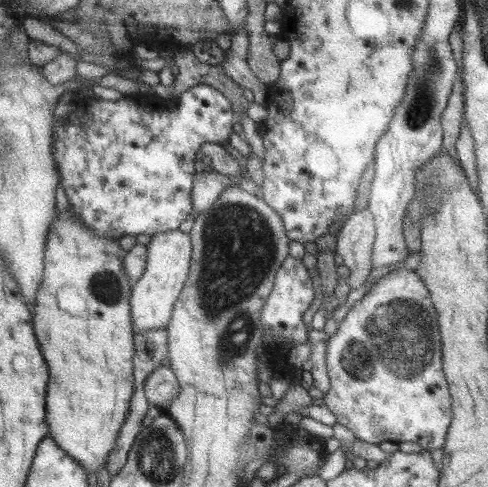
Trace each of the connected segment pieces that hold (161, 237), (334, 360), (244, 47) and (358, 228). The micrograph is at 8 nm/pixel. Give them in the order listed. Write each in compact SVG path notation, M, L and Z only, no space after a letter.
M179 229L152 235L147 246L147 265L140 280L131 288L133 333L168 328L174 303L178 300L190 274L192 243L190 234Z
M405 260L401 263L398 270L390 271L378 279L365 293L362 299L355 302L350 307L344 320L339 324L334 336L327 340L326 366L331 382L330 390L325 393L324 404L336 415L338 424L344 425L352 431L356 438L363 442L380 445L389 441L392 443L415 442L422 446L424 451L436 451L445 446L449 424L453 419L452 403L453 398L449 391L449 384L443 371L443 344L441 341L441 330L437 319L437 310L432 302L429 290L424 281L413 269L404 267Z
M246 28L236 30L236 34L231 36L231 47L227 51L226 60L219 65L225 70L227 77L232 78L234 83L242 86L244 90L252 91L254 103L266 106L268 102L268 87L254 74L247 61L249 53L249 37Z
M369 207L358 209L344 222L337 238L336 252L351 273L346 281L350 289L360 288L373 270L375 218Z

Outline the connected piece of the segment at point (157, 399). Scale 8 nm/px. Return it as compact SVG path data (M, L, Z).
M159 366L145 380L145 395L152 406L167 405L180 394L181 386L172 367Z

